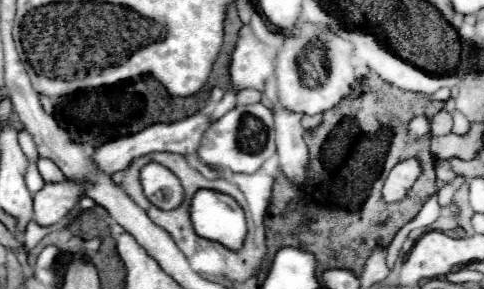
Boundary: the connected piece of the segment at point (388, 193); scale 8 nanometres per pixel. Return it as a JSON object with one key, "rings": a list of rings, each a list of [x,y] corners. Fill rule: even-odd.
{"rings":[[[411,157],[411,159],[405,159],[405,161],[399,161],[389,177],[385,179],[385,185],[383,185],[383,199],[387,203],[397,203],[397,201],[403,201],[407,197],[407,193],[411,191],[413,183],[417,181],[417,177],[421,175],[421,163],[417,157]]]}

